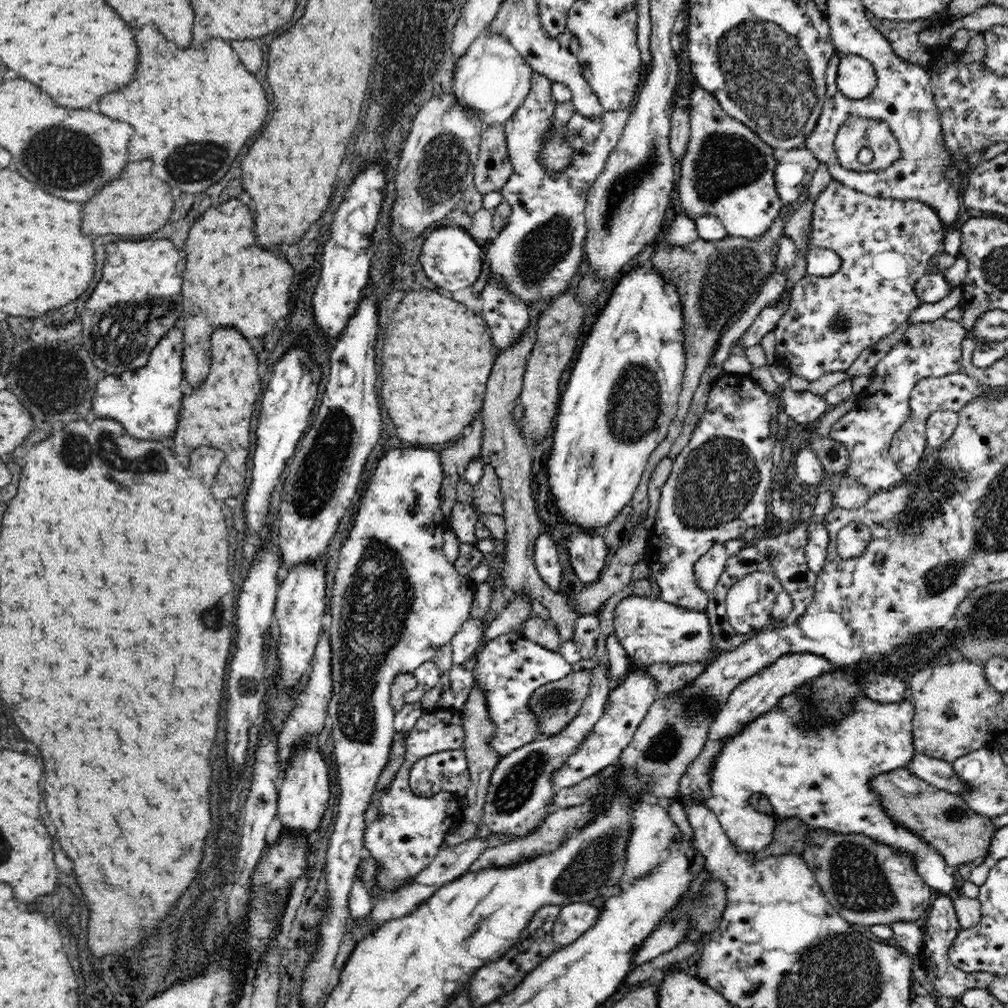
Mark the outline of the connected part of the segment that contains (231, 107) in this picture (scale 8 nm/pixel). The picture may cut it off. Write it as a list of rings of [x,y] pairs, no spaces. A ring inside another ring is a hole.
[[[146,24],[136,32],[136,44],[140,54],[134,80],[122,90],[102,96],[98,102],[100,112],[134,126],[134,136],[128,140],[130,160],[150,160],[152,172],[172,188],[192,194],[202,192],[228,172],[242,144],[264,124],[268,110],[266,94],[260,82],[240,64],[238,58],[234,60],[234,56],[230,58],[228,54],[218,58],[192,48],[176,48],[176,44],[168,42],[152,24]]]

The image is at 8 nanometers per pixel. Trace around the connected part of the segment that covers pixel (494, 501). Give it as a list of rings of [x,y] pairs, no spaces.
[[[484,464],[484,474],[473,485],[474,507],[484,515],[503,515],[503,498],[499,478],[492,465]]]

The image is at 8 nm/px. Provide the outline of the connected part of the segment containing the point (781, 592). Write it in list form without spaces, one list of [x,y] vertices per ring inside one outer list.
[[[762,571],[745,574],[740,580],[730,585],[727,590],[727,615],[736,633],[752,634],[762,626],[770,626],[783,620],[793,607],[788,591],[784,590],[780,579],[774,573]]]

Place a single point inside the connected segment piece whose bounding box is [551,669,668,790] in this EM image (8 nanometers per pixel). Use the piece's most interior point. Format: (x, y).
(627, 704)

